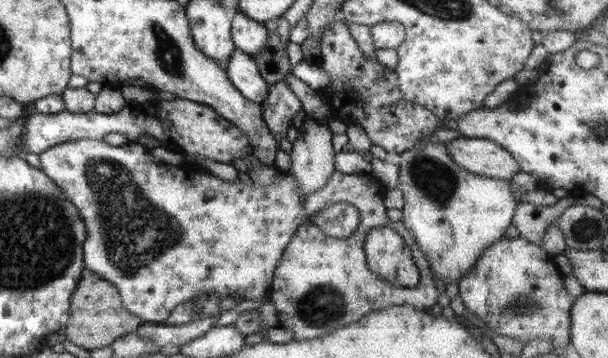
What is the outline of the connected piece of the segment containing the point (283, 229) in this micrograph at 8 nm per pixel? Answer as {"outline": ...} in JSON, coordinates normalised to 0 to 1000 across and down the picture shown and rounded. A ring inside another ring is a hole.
{"outline":[[[132,388],[112,394],[105,402],[94,402],[86,413],[79,413],[77,422],[67,425],[64,439],[64,472],[92,511],[92,522],[95,522],[95,528],[105,539],[109,556],[125,578],[132,609],[135,609],[135,620],[138,620],[141,645],[141,670],[135,679],[135,693],[138,693],[138,743],[141,743],[141,751],[148,754],[148,760],[160,765],[164,777],[184,788],[197,818],[204,860],[209,860],[214,877],[240,899],[270,902],[293,849],[314,841],[326,824],[332,824],[342,813],[359,816],[365,835],[373,827],[382,827],[385,816],[390,816],[398,838],[424,838],[429,827],[436,827],[444,816],[454,740],[464,721],[465,698],[472,690],[477,670],[480,670],[480,659],[485,656],[488,637],[497,623],[518,612],[523,631],[539,659],[548,659],[549,665],[569,665],[576,659],[592,626],[590,587],[572,567],[541,573],[533,595],[520,606],[508,603],[505,612],[500,612],[505,547],[493,539],[493,522],[490,522],[485,497],[482,497],[475,480],[459,478],[454,511],[447,511],[444,520],[439,520],[439,514],[438,520],[428,520],[428,514],[418,506],[408,520],[408,514],[395,500],[391,511],[378,511],[378,506],[368,506],[362,500],[362,494],[355,494],[347,480],[345,492],[342,492],[342,486],[332,486],[332,480],[326,480],[326,475],[316,475],[316,497],[313,497],[309,480],[301,475],[299,464],[283,464],[281,458],[266,453],[248,427],[245,413],[232,405],[229,397],[209,397],[202,405],[184,408],[174,399],[171,388]]]}

